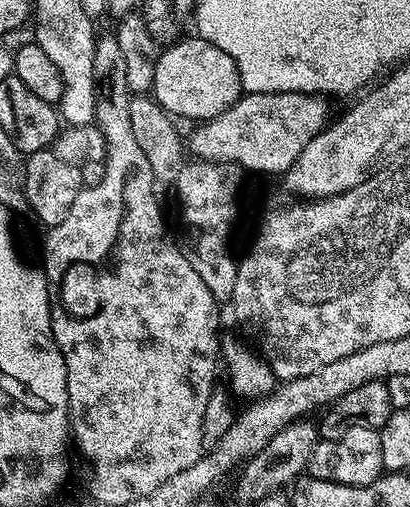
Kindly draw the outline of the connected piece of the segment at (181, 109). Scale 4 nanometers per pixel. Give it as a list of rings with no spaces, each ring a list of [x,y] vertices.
[[[196,34],[190,36],[190,40],[181,38],[170,43],[166,47],[169,49],[161,57],[159,55],[156,57],[155,78],[153,79],[151,95],[171,117],[190,116],[191,119],[197,120],[193,122],[204,122],[210,120],[212,116],[223,114],[223,110],[227,110],[235,101],[241,99],[243,95],[241,75],[231,56],[223,54],[223,50],[219,50],[219,46],[202,40]]]

